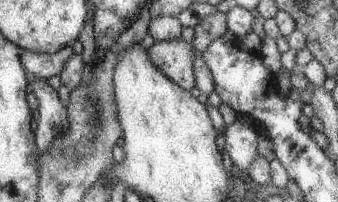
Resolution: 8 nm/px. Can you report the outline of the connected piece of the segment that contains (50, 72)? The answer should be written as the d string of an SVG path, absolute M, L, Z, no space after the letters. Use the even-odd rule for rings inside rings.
M72 46L64 47L57 53L47 55L46 53L23 51L22 61L28 72L40 79L47 79L50 76L58 76L66 61L74 54Z

